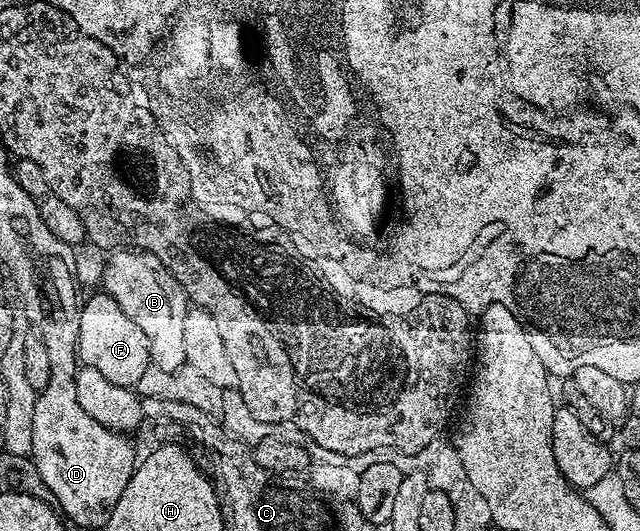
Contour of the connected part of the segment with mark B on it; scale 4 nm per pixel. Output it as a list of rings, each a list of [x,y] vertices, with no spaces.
[[[120,249],[108,259],[104,267],[103,290],[114,301],[118,301],[122,313],[146,333],[150,345],[151,366],[167,371],[179,371],[186,364],[184,347],[184,323],[190,306],[188,296],[180,287],[180,282],[158,261],[156,255],[135,249]]]

